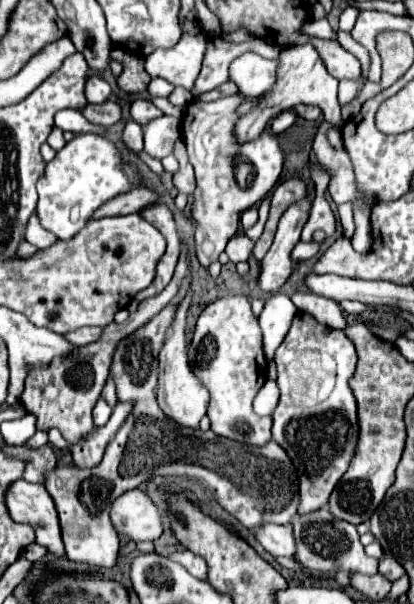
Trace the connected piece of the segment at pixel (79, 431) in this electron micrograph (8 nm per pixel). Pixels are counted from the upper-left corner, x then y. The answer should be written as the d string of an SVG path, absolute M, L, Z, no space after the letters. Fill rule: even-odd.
M182 242L182 254L176 266L176 272L170 280L170 284L156 296L140 302L138 310L130 314L130 318L124 324L116 324L110 322L104 328L104 334L98 342L94 344L86 344L80 346L78 354L74 358L54 358L52 364L46 370L32 370L26 376L26 386L22 392L20 402L26 406L26 410L30 414L36 414L38 418L38 430L50 430L50 428L58 428L64 436L64 440L68 442L68 446L74 446L76 442L80 442L84 436L92 434L96 430L94 420L92 420L92 408L106 384L108 372L110 372L110 362L114 358L114 350L118 346L118 342L130 334L134 334L134 330L142 328L146 322L150 322L150 318L154 318L156 314L162 312L164 306L168 306L172 302L172 298L178 294L182 278L186 278L190 274L190 252L188 252L188 244ZM54 388L54 394L48 394L46 390Z

